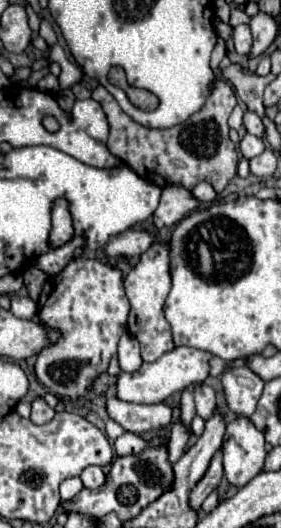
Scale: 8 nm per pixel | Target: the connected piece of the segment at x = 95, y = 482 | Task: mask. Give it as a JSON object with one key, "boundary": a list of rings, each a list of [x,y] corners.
{"boundary":[[[89,466],[83,470],[81,480],[85,488],[101,488],[101,484],[105,482],[105,472],[101,470],[101,466]]]}

